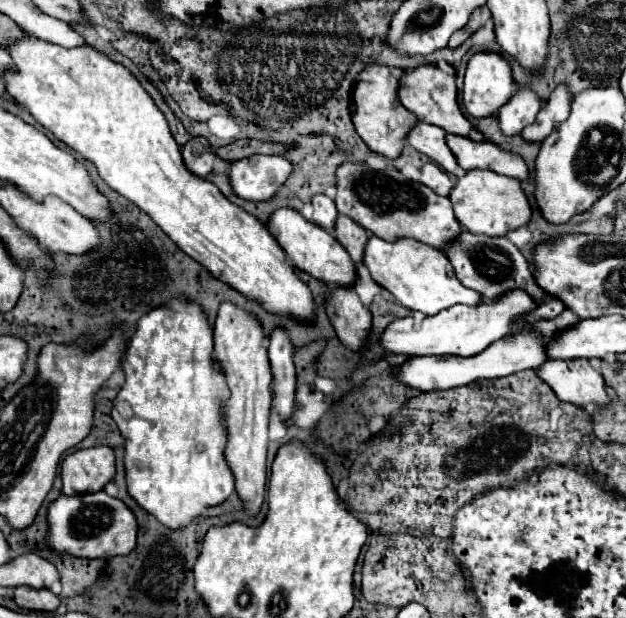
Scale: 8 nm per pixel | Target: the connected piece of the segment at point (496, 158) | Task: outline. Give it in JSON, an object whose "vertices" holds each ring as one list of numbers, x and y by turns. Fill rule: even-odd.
{"vertices":[[445,134,445,142,463,170,485,168,503,176,519,178,519,180,527,180,529,176,521,156,505,152,487,140,471,140,467,136]]}

